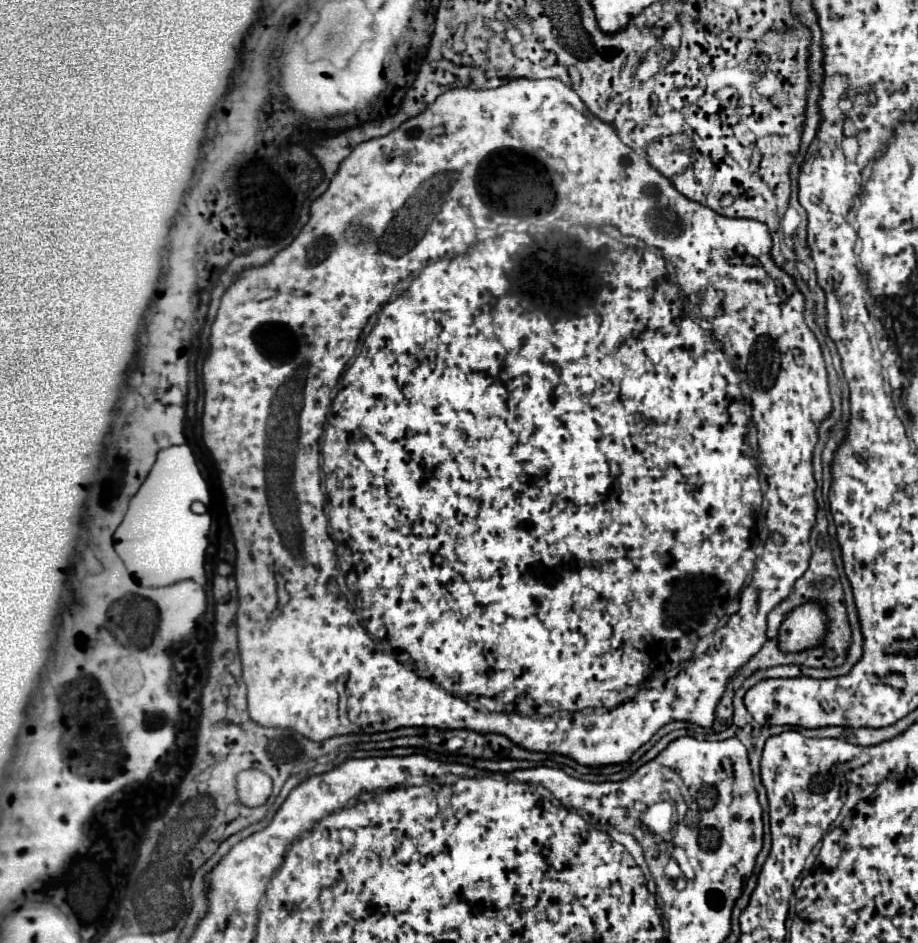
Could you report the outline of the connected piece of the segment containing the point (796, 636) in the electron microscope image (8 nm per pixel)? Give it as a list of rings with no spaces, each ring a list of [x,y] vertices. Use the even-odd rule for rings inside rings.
[[[804,602],[804,606],[796,606],[788,618],[784,618],[784,626],[780,626],[778,648],[784,650],[808,650],[808,646],[816,646],[816,642],[824,640],[824,630],[828,630],[828,614],[824,614],[824,606],[818,602]]]

